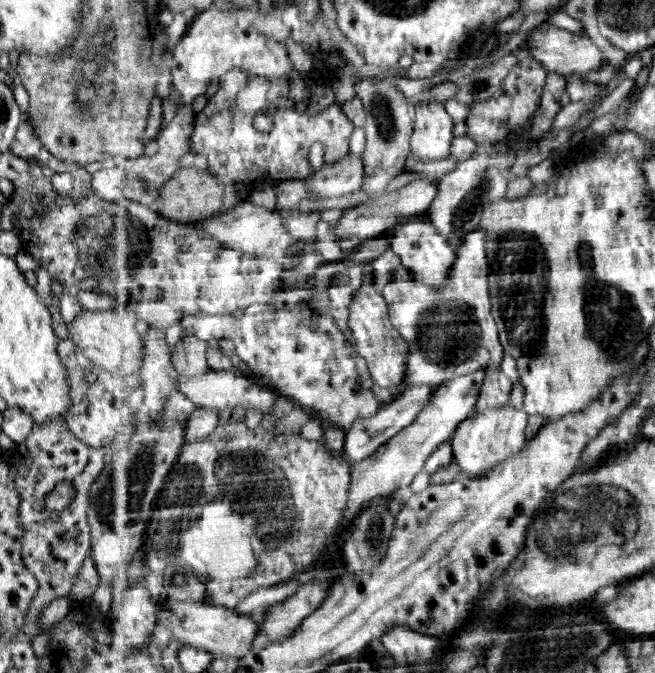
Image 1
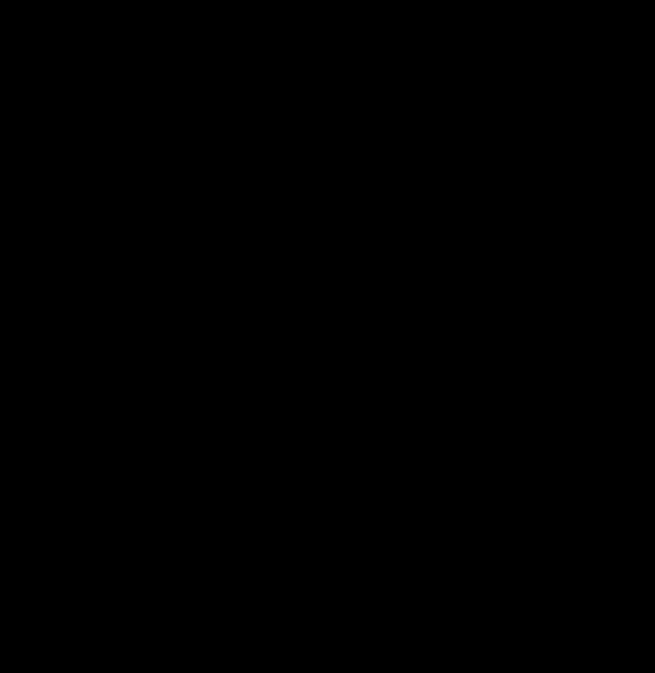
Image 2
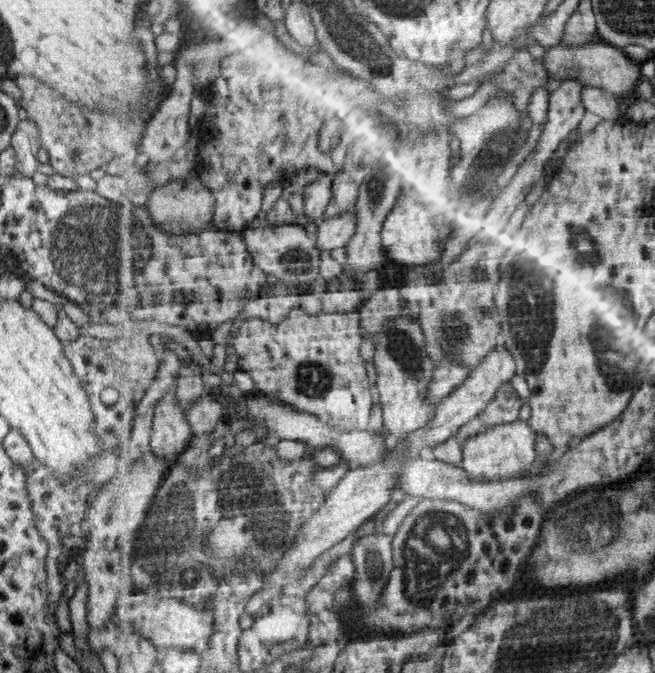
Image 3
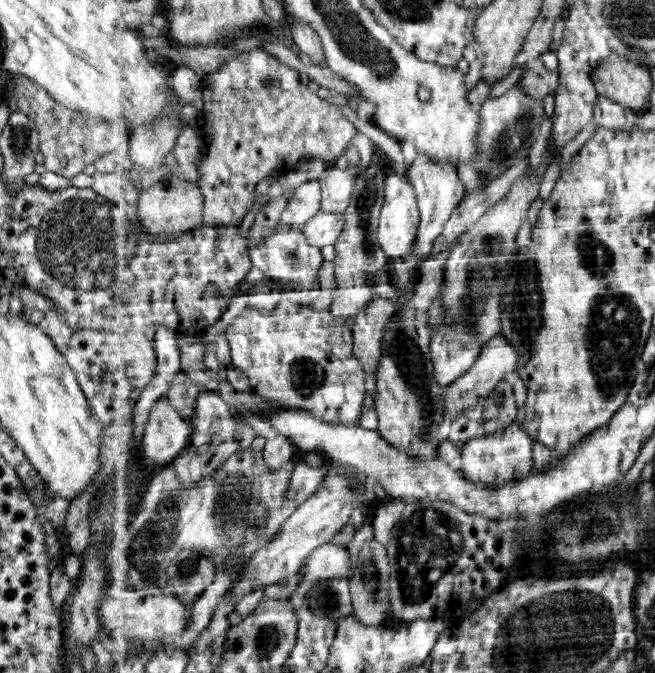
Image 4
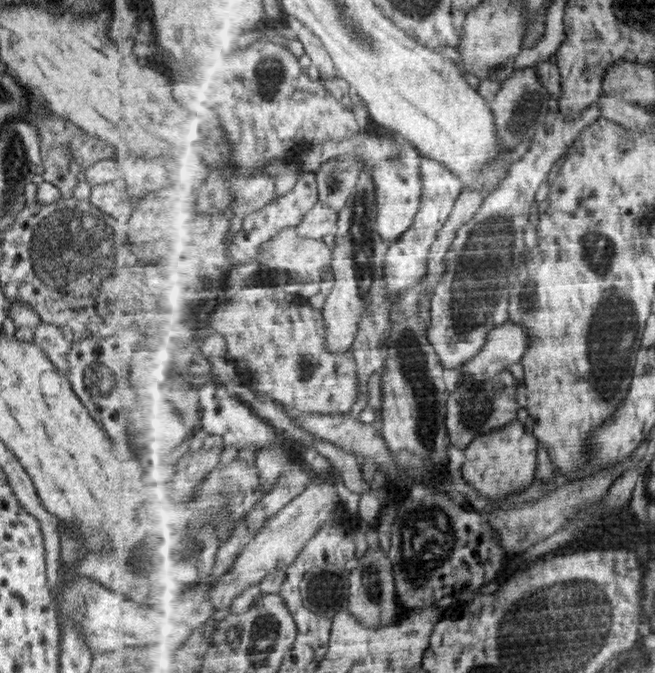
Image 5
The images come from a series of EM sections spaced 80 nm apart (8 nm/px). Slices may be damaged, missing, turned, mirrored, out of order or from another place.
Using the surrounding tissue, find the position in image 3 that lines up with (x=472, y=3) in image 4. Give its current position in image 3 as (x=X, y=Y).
(x=468, y=0)

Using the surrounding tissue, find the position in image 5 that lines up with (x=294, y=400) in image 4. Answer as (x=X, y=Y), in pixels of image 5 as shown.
(x=295, y=392)

